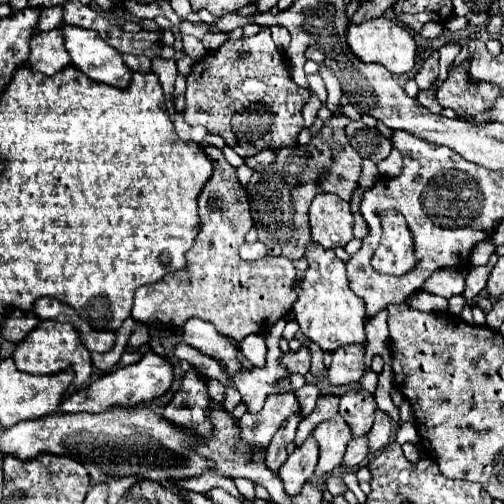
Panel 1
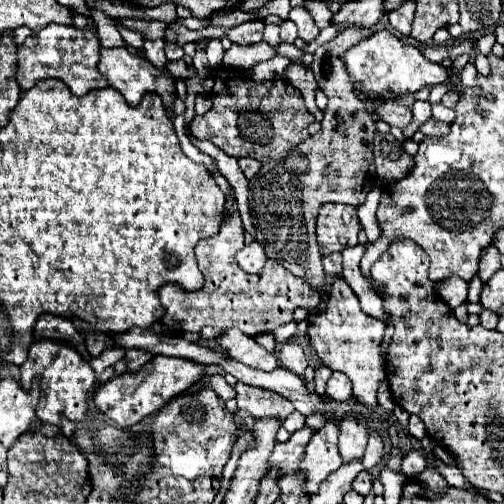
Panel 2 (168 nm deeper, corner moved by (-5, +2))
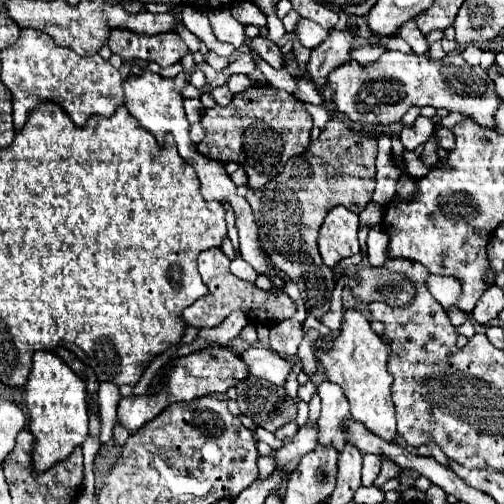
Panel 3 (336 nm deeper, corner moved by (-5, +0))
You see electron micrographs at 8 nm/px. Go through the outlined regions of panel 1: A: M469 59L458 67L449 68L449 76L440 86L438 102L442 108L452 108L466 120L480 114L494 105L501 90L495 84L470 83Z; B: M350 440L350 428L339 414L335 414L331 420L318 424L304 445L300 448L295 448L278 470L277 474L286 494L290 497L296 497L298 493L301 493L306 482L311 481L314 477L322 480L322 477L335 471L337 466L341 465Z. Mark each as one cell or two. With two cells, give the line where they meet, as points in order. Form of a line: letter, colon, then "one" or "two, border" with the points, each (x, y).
A: one
B: two, border (311, 434), (318, 450), (318, 457), (314, 468), (315, 476)

